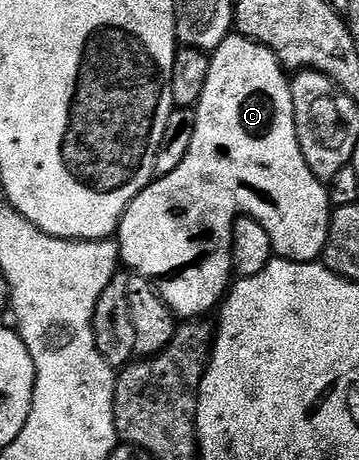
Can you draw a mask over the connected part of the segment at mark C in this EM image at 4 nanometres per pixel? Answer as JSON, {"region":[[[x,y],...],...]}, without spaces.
{"region":[[[230,33],[216,51],[212,52],[207,73],[207,86],[203,88],[203,97],[197,102],[195,108],[197,120],[195,121],[195,137],[191,137],[191,149],[187,149],[187,157],[183,157],[183,165],[175,169],[175,173],[167,173],[154,178],[149,186],[131,201],[125,215],[117,227],[116,241],[121,247],[121,263],[133,270],[134,276],[153,280],[161,299],[172,309],[174,316],[181,321],[197,321],[224,300],[234,278],[233,270],[233,222],[242,217],[259,221],[263,229],[271,237],[274,252],[282,259],[289,259],[292,263],[311,263],[320,260],[325,253],[327,237],[329,236],[329,221],[331,218],[331,204],[326,184],[321,183],[311,173],[307,161],[303,161],[303,153],[299,149],[299,137],[295,129],[295,109],[291,97],[291,83],[287,72],[281,63],[266,47],[246,39],[244,35]]]}

